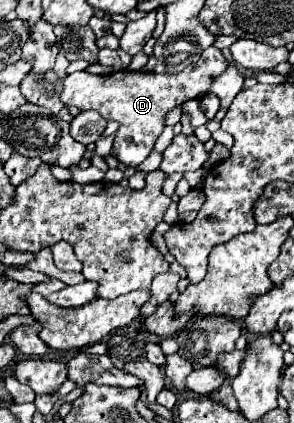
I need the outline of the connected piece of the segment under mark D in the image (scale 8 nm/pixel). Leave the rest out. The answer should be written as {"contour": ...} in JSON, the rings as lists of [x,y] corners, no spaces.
{"contour":[[[215,46],[203,50],[201,58],[193,64],[189,64],[185,70],[177,74],[155,74],[155,72],[131,72],[121,70],[107,76],[95,76],[89,72],[75,72],[65,78],[65,88],[61,94],[61,100],[65,106],[77,106],[81,110],[97,110],[105,120],[119,122],[119,130],[115,136],[113,150],[117,154],[117,160],[125,166],[139,166],[149,152],[153,150],[153,144],[157,136],[165,128],[165,114],[181,106],[183,102],[191,98],[199,98],[209,92],[211,82],[225,72],[229,62],[217,50]]]}

